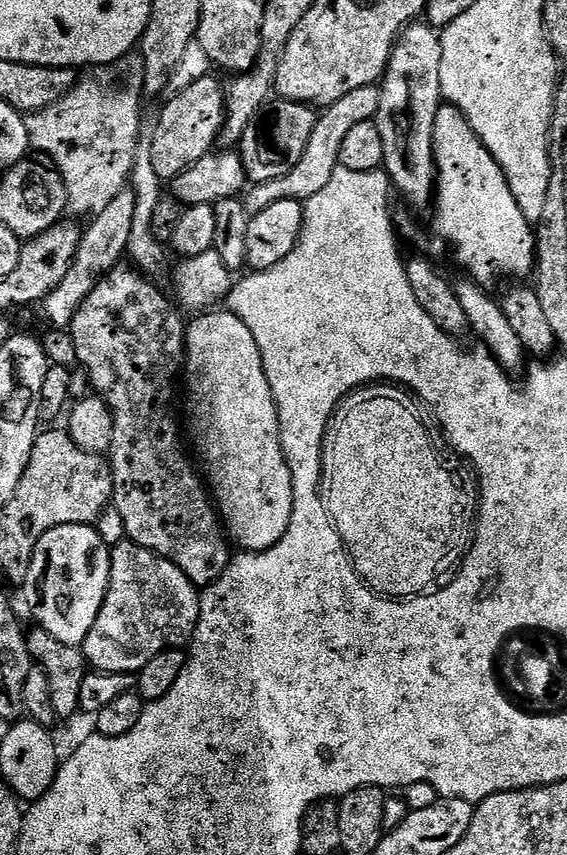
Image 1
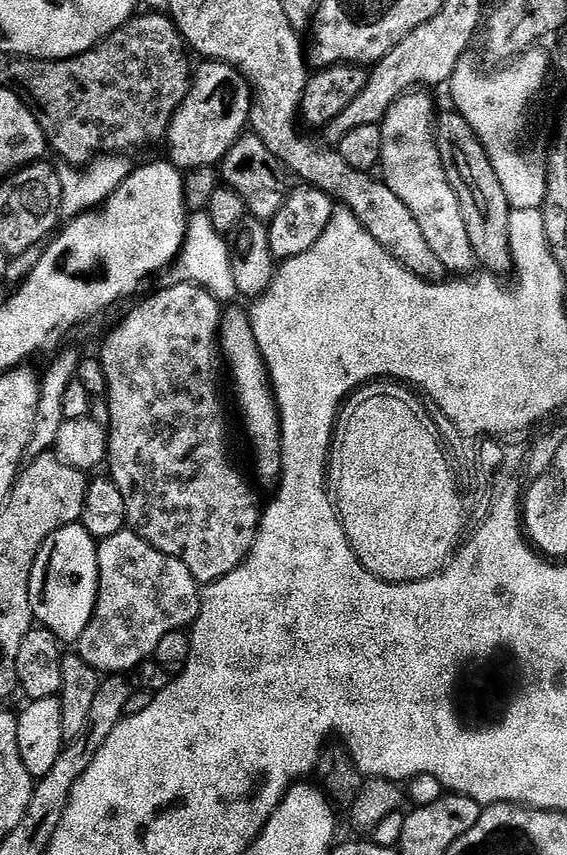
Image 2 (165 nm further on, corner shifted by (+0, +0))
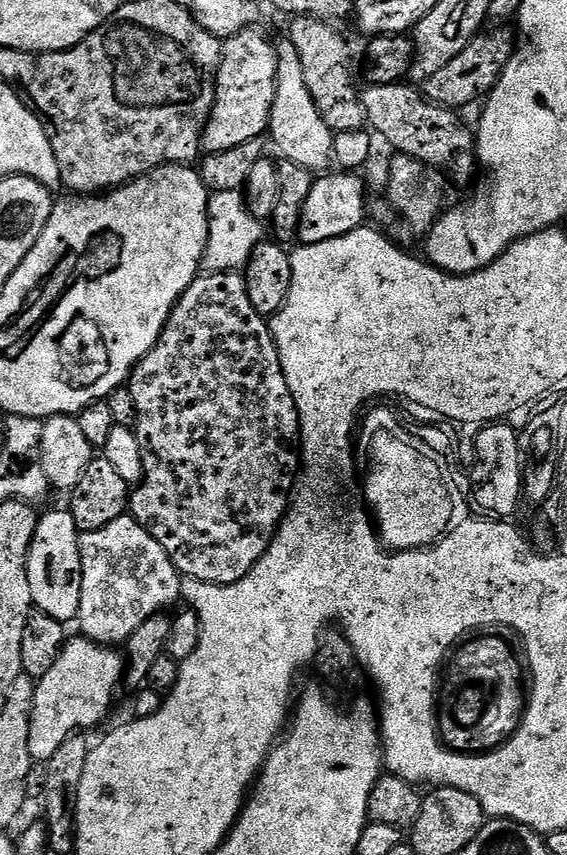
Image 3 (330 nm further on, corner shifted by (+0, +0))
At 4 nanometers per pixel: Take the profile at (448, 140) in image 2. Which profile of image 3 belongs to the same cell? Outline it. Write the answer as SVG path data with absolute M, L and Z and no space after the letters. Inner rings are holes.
M408 82L390 85L368 84L360 92L366 110L366 124L401 156L413 156L429 169L445 168L460 184L471 185L478 172L476 136L459 120L451 108L432 103ZM372 128L373 129L372 129ZM376 132L377 133L376 133ZM473 175L473 176L472 176Z

